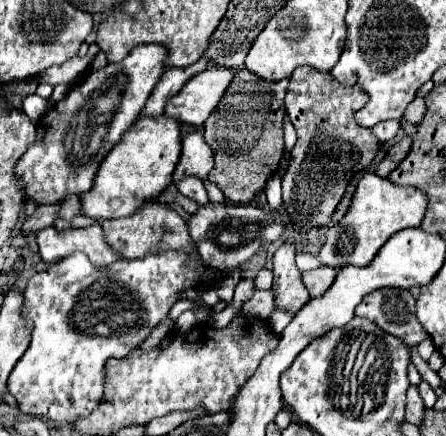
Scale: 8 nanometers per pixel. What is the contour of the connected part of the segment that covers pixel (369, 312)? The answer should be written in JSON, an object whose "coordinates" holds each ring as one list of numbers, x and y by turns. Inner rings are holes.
{"coordinates":[[383,288,367,294,355,308,355,316,375,322,381,330,401,338,407,346,417,346,429,334,417,322,415,298,409,290]]}

